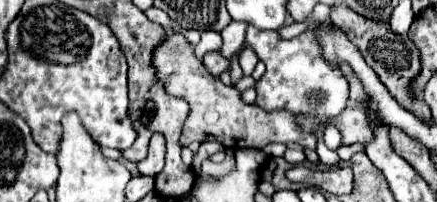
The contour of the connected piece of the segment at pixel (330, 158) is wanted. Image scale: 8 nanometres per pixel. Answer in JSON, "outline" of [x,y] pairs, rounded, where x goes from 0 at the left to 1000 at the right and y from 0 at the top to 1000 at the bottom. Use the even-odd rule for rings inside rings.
{"outline":[[[728,678],[728,718],[723,718],[723,757],[728,757],[728,777],[732,777],[732,797],[741,807],[741,817],[751,817],[751,827],[760,827],[769,797],[773,797],[773,767],[764,757],[764,748],[755,748],[746,718],[741,718],[741,698]]]}

